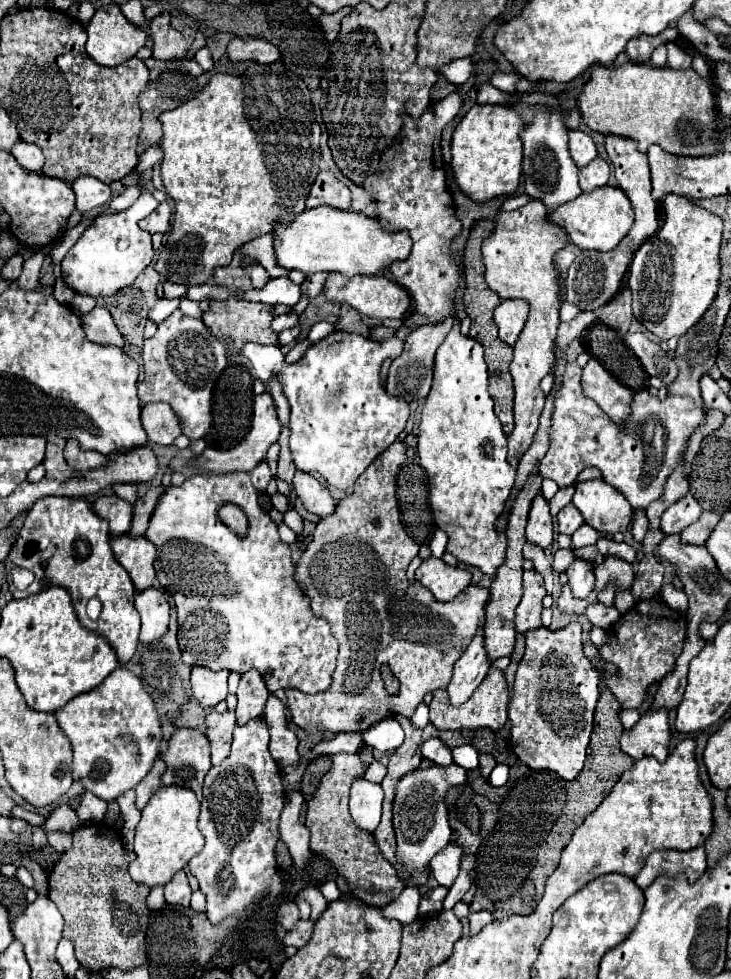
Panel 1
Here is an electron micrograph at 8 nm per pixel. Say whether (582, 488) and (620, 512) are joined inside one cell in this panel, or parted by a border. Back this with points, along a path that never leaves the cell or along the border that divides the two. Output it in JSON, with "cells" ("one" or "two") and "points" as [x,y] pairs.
{"cells":"one","points":[[601,489]]}

